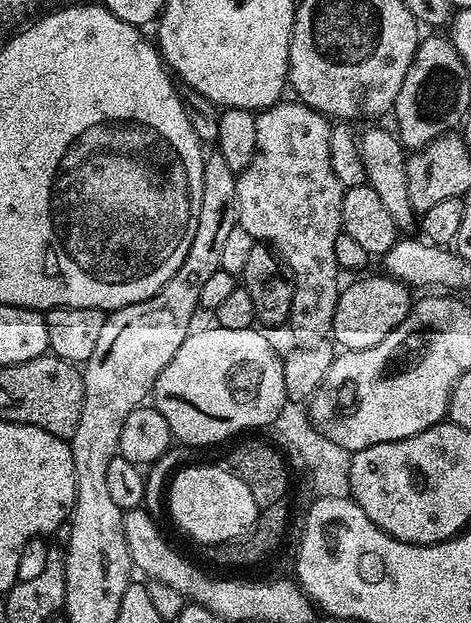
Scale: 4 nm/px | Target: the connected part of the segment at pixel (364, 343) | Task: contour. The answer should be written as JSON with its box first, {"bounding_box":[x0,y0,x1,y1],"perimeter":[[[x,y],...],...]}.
{"bounding_box":[332,273,415,351],"perimeter":[[[378,273],[366,279],[357,279],[340,288],[333,318],[332,342],[346,351],[371,349],[371,345],[379,345],[387,333],[391,333],[405,320],[415,299],[410,288],[389,275]]]}

